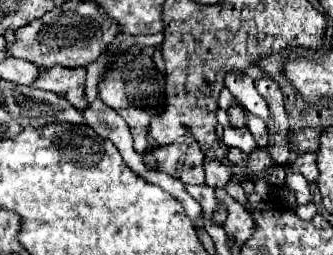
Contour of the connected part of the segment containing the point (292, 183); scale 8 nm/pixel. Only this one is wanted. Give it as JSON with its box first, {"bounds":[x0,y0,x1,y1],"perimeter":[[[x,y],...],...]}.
{"bounds":[284,164,312,206],"perimeter":[[[284,164],[284,170],[286,170],[286,186],[296,194],[296,204],[298,204],[298,206],[310,204],[310,202],[312,202],[312,196],[310,196],[308,180],[306,180],[300,172],[290,172],[288,166],[290,166],[290,164]]]}

